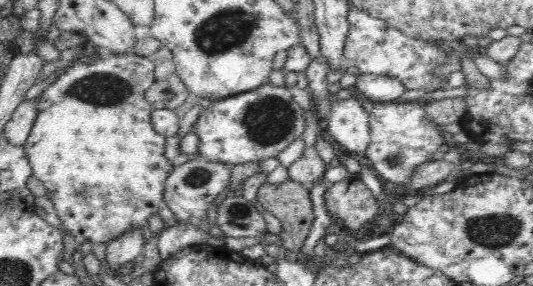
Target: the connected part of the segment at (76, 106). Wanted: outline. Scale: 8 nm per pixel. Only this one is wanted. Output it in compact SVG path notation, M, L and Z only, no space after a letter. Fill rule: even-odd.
M100 51L99 55L84 57L74 60L66 73L48 87L39 97L37 119L34 128L23 146L23 153L28 158L32 173L46 186L50 192L50 199L54 204L58 217L64 227L69 230L79 241L94 243L110 243L112 239L132 231L134 227L142 230L147 227L148 219L158 214L164 205L165 183L168 175L172 173L172 162L166 158L166 138L159 135L153 127L151 113L154 111L151 104L146 100L145 93L155 83L155 64L152 60L137 55L114 55L113 52Z

